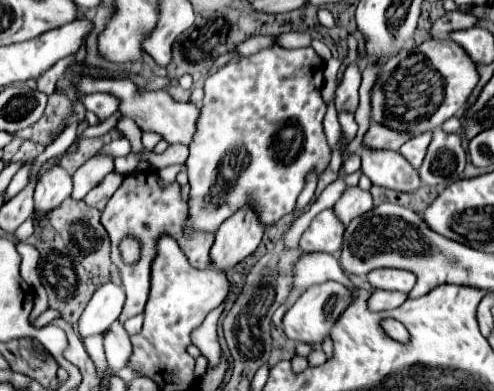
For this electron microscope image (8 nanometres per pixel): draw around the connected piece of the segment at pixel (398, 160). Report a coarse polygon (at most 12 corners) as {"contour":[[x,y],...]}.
{"contour":[[362,147],[362,173],[374,185],[414,191],[418,171],[398,151]]}

